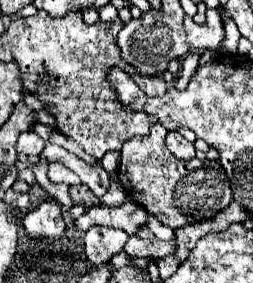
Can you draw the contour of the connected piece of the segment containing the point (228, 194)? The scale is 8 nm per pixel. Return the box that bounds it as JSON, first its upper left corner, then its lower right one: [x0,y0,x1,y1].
[118,123,233,229]

